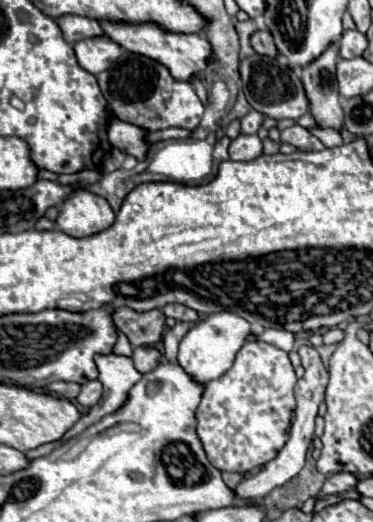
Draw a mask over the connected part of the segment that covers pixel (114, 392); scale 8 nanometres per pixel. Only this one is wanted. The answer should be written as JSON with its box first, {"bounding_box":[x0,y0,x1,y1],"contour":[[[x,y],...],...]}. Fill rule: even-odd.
{"bounding_box":[26,352,142,460],"contour":[[[110,352],[110,354],[96,354],[96,358],[94,358],[94,362],[96,362],[96,366],[98,366],[98,372],[100,372],[100,376],[98,376],[98,380],[102,382],[102,386],[104,386],[104,394],[102,394],[102,398],[88,410],[88,414],[82,414],[80,416],[80,420],[60,438],[60,440],[56,440],[56,442],[48,442],[48,444],[42,444],[42,446],[38,446],[38,448],[34,448],[34,450],[28,450],[26,452],[26,456],[31,460],[34,458],[40,458],[40,456],[46,456],[46,454],[50,454],[54,448],[58,448],[58,446],[62,446],[66,440],[70,440],[70,438],[74,438],[74,436],[78,436],[82,430],[86,430],[88,426],[92,426],[94,422],[98,422],[102,416],[106,416],[106,414],[112,414],[114,410],[118,410],[124,402],[126,402],[126,398],[128,398],[128,392],[130,392],[130,388],[142,378],[142,374],[134,368],[134,362],[132,362],[132,358],[130,356],[120,356],[120,354],[114,354],[114,352]]]}

